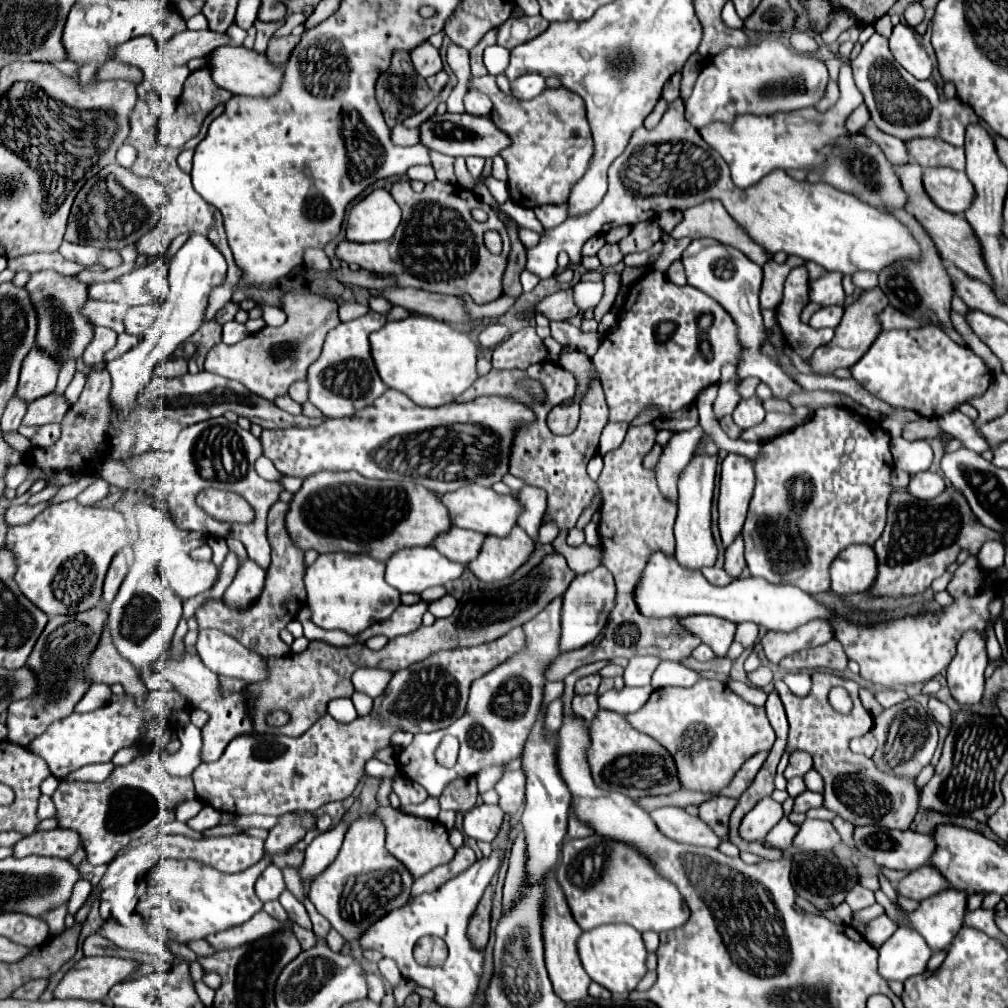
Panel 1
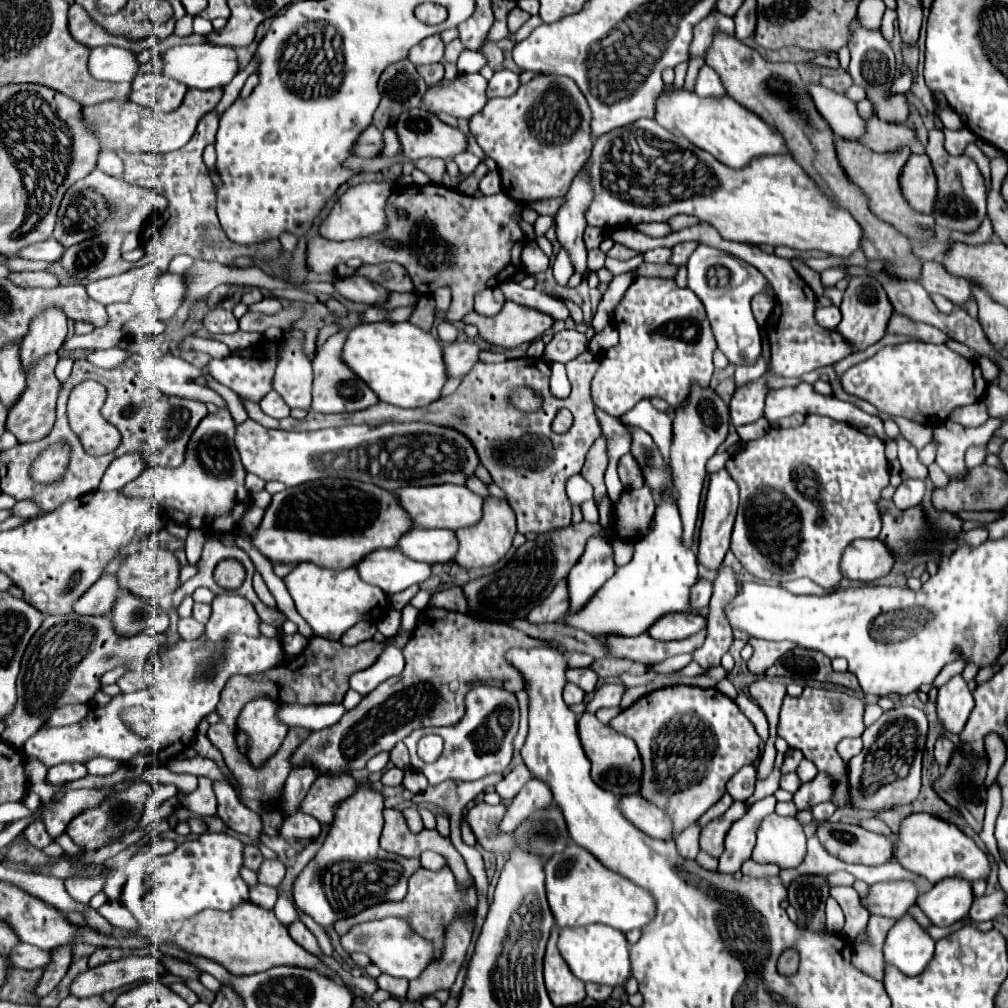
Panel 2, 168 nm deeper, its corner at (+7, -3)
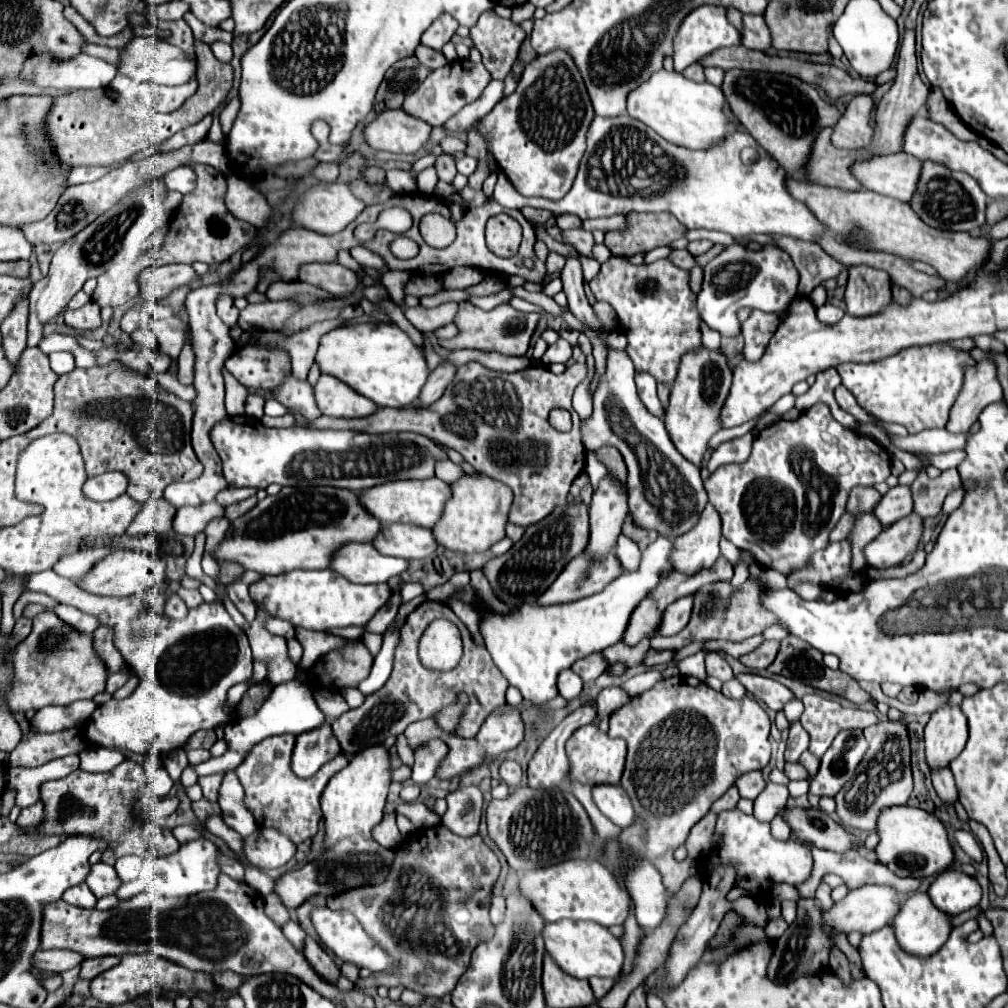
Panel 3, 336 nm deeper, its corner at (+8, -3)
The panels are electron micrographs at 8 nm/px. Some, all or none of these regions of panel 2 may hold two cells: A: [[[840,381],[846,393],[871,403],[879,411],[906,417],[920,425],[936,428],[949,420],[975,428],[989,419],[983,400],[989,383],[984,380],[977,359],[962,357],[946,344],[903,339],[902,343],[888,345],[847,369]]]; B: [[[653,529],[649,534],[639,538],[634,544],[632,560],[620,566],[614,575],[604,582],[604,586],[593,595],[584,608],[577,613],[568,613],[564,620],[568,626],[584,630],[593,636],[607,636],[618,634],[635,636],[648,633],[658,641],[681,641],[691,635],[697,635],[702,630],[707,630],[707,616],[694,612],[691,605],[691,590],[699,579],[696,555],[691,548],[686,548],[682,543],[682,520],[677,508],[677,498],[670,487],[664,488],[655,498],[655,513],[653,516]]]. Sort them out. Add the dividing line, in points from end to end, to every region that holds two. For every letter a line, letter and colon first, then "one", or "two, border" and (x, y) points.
A: two, border (982, 400), (957, 406), (949, 414), (949, 419)
B: two, border (694, 612), (668, 612), (662, 615), (647, 632)

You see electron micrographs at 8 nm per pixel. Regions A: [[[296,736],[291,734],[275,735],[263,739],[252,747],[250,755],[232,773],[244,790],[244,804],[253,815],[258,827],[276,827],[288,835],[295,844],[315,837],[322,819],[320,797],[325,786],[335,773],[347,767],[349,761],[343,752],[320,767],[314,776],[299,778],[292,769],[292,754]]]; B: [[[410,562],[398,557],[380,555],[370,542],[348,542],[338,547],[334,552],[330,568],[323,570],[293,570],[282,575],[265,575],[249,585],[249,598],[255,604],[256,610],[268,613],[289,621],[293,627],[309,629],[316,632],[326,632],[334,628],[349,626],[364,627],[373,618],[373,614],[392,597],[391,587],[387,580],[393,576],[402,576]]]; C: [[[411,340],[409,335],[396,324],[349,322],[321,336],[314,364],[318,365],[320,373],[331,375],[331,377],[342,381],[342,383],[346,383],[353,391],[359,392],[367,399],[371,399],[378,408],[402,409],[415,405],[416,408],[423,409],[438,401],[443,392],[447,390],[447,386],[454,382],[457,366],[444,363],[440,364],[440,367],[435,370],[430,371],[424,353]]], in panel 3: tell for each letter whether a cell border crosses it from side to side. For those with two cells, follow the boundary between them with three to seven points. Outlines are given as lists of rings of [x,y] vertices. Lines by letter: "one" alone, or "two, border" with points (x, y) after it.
A: one
B: two, border (330, 568), (351, 582), (386, 582)
C: two, border (430, 371), (418, 392), (415, 404)

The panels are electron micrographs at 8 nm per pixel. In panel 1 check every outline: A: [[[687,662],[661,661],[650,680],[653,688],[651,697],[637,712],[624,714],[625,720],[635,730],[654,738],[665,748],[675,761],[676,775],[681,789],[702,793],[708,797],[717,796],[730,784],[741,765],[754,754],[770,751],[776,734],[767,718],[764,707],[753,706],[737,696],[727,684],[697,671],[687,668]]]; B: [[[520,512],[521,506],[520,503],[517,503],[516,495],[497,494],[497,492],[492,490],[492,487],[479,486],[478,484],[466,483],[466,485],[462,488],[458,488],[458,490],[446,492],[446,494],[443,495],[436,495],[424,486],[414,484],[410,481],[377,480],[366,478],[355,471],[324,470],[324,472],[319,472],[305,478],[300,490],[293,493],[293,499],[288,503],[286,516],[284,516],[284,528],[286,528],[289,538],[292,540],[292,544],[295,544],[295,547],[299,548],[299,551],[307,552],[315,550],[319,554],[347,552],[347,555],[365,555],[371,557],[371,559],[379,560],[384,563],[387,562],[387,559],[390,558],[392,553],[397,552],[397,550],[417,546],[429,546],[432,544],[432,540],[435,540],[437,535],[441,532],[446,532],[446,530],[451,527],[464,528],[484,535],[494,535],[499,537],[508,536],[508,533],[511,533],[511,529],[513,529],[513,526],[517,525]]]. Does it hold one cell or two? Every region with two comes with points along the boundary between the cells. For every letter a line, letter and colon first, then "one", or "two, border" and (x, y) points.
A: two, border (705, 677), (690, 686), (667, 686), (658, 687), (654, 690)
B: two, border (438, 495), (440, 502), (446, 509), (448, 520), (452, 526)

